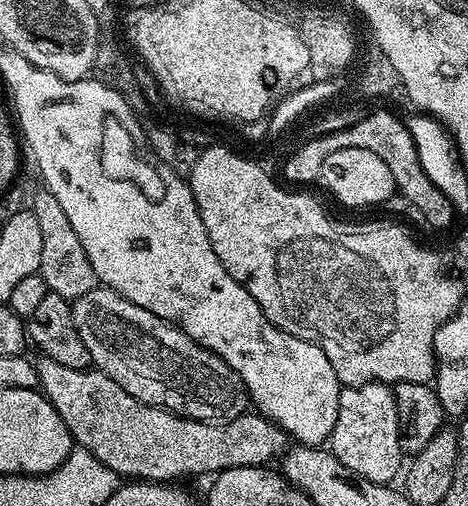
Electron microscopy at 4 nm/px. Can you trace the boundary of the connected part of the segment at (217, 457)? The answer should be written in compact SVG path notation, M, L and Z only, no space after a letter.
M40 357L35 362L37 368L37 376L39 377L38 389L50 400L53 408L57 408L57 412L61 416L61 420L65 420L65 428L69 428L72 439L82 449L87 450L93 456L97 456L97 460L101 460L101 464L105 464L113 473L122 476L127 480L142 480L145 482L162 482L164 484L174 483L176 480L183 480L179 478L187 478L190 474L208 474L214 476L223 470L229 468L249 468L250 466L267 466L271 461L282 459L283 455L289 449L289 435L283 431L281 427L275 422L270 422L269 419L264 418L258 412L248 412L245 414L238 414L236 418L229 418L226 420L216 420L214 422L202 422L196 418L183 418L179 414L171 414L167 410L162 410L156 406L145 404L141 400L137 400L137 396L129 396L129 392L125 392L125 388L121 388L121 384L117 384L117 380L113 380L109 375L104 374L98 368L88 368L86 370L78 370L77 368L65 368L65 364L57 364L57 360L52 358Z

